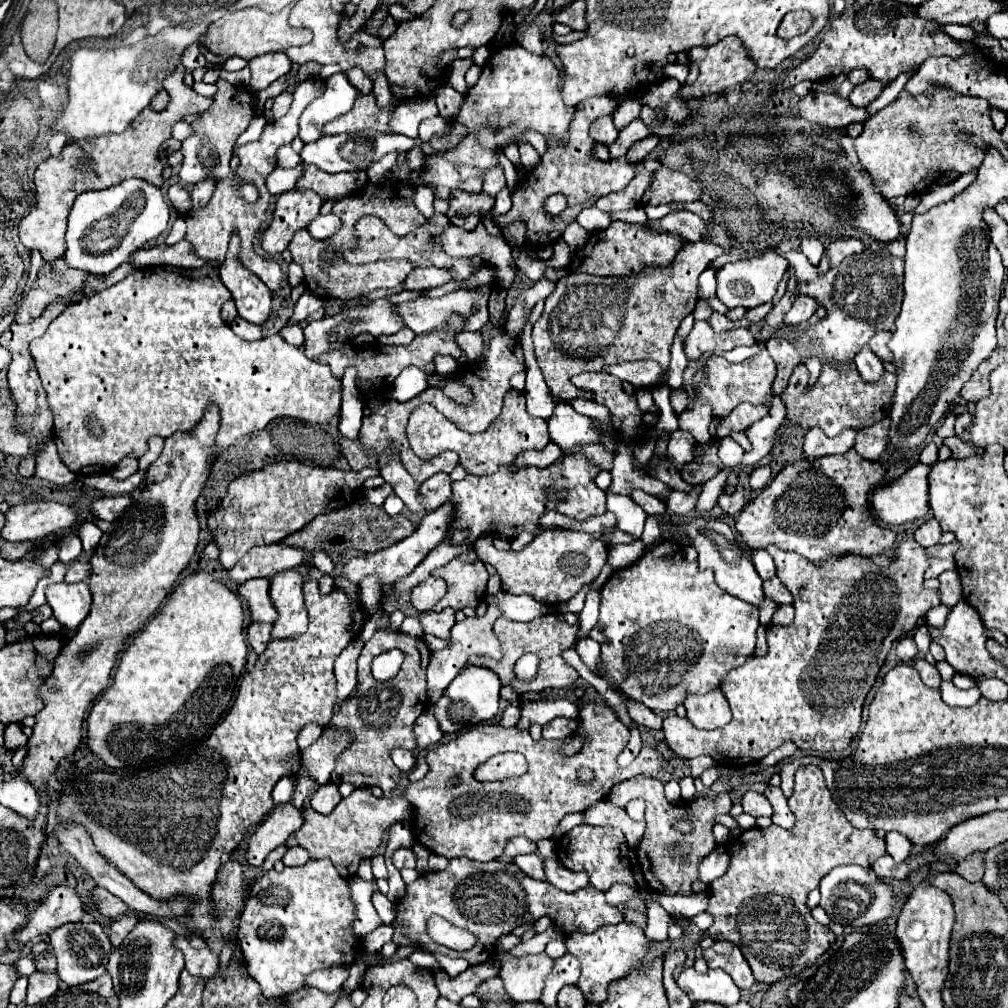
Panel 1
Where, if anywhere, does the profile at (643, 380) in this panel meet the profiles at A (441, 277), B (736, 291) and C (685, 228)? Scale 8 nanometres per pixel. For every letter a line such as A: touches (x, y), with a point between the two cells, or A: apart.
A: apart
B: apart
C: apart

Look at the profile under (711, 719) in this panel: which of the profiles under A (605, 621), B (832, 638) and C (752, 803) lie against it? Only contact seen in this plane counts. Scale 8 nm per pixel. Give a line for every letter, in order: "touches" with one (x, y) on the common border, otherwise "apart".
A: touches (700, 694)
B: touches (715, 727)
C: apart

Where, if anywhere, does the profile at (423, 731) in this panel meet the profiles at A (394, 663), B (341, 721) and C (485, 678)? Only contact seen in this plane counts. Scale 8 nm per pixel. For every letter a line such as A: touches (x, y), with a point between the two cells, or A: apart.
A: apart
B: touches (414, 724)
C: touches (436, 720)

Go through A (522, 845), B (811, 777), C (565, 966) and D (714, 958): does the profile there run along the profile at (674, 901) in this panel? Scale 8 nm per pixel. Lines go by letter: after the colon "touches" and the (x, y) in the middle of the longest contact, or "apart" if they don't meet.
A: apart
B: touches (708, 900)
C: apart
D: apart

